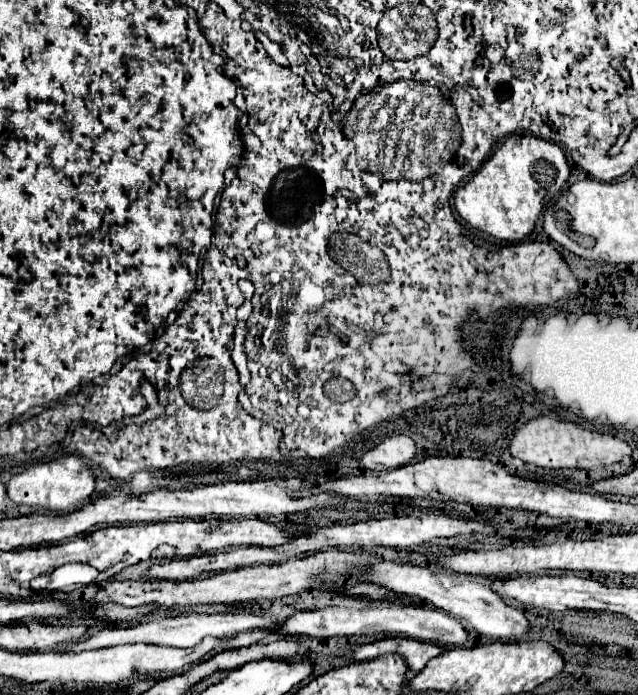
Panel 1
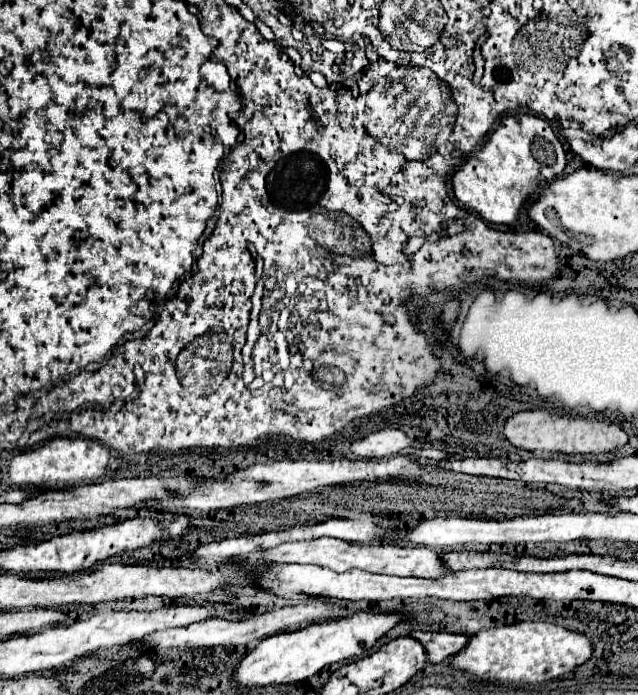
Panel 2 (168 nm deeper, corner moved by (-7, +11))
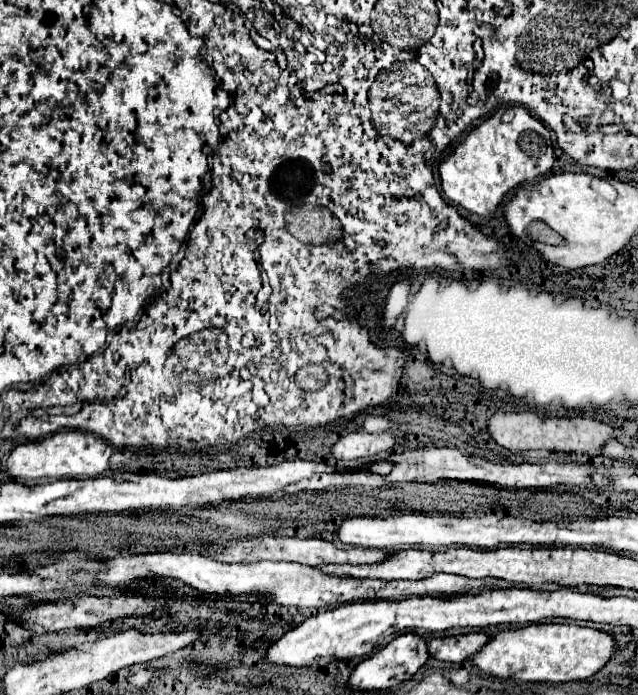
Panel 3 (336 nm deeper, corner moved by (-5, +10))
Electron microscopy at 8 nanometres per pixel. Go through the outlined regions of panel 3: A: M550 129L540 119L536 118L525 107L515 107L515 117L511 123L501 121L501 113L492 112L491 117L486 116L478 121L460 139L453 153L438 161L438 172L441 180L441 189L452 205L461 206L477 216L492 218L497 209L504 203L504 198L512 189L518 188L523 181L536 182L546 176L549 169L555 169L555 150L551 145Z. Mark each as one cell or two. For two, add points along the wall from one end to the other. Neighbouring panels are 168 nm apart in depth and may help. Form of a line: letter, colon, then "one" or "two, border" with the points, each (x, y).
A: one

